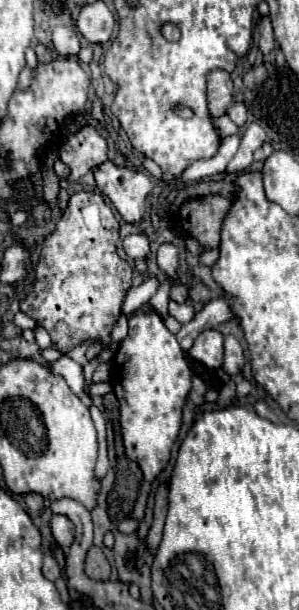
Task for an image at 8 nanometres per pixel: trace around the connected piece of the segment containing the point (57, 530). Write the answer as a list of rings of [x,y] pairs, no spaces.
[[[52,515],[50,529],[52,529],[52,537],[56,539],[56,543],[64,551],[68,551],[68,547],[74,541],[74,525],[72,525],[72,521],[68,517],[64,517],[64,515]]]

